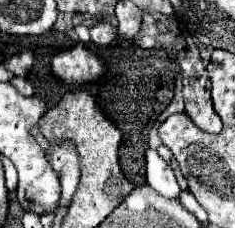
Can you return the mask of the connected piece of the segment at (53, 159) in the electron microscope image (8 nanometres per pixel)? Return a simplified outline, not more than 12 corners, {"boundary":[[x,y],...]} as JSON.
{"boundary":[[73,144],[51,146],[51,162],[69,204],[79,182]]}

